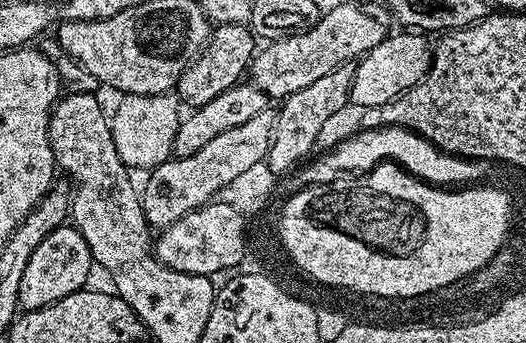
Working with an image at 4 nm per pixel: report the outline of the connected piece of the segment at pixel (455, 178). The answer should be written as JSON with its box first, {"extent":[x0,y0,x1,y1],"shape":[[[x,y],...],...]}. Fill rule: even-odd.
{"extent":[339,128,507,186],"shape":[[[379,128],[364,131],[362,134],[364,136],[353,134],[344,137],[339,146],[340,151],[343,151],[343,166],[347,169],[345,171],[353,174],[366,172],[380,163],[391,161],[426,183],[436,186],[461,186],[469,183],[477,184],[489,177],[501,178],[507,172],[506,165],[496,161],[453,156],[411,129]]]}

